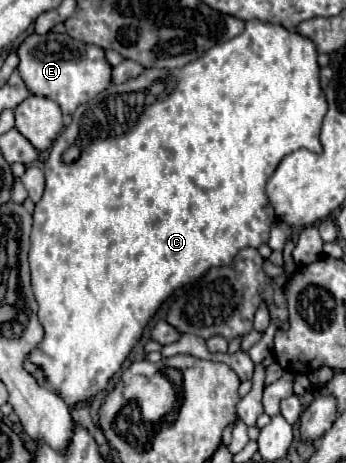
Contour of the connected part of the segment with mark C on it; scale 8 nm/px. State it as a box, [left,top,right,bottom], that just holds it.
[29,20,327,408]

